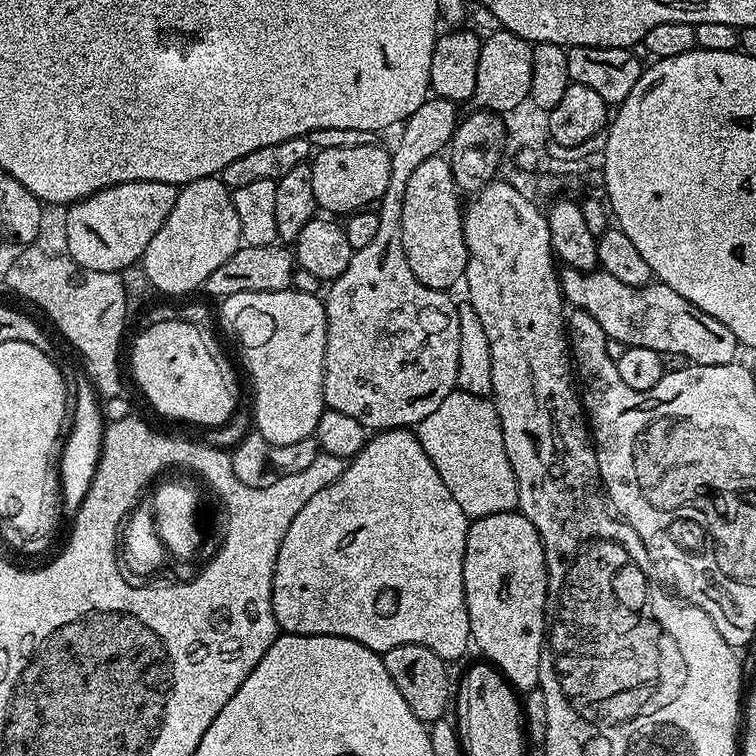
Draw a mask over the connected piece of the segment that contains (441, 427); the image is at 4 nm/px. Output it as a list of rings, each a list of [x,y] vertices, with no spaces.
[[[452,392],[442,398],[442,406],[434,414],[426,414],[422,423],[415,425],[414,431],[422,442],[422,450],[434,462],[434,470],[446,482],[446,490],[454,494],[454,502],[462,506],[469,518],[502,514],[517,507],[518,486],[510,458],[506,458],[502,422],[489,397]]]

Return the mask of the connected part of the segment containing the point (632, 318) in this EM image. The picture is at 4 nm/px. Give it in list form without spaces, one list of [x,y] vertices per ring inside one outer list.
[[[569,267],[559,273],[558,279],[561,293],[573,309],[588,312],[608,338],[616,338],[629,348],[646,346],[658,353],[686,354],[693,364],[702,366],[722,366],[737,359],[734,334],[718,318],[710,318],[710,314],[670,290],[670,286],[653,282],[645,288],[635,288],[599,270],[579,272]]]

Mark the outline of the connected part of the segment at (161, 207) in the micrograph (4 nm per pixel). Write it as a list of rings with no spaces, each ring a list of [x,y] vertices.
[[[139,180],[138,182],[122,182],[113,188],[103,188],[84,200],[78,200],[74,204],[67,205],[64,216],[64,240],[68,243],[67,255],[72,261],[86,270],[98,270],[99,272],[123,273],[132,263],[143,257],[146,246],[150,246],[150,238],[162,230],[162,222],[170,216],[170,210],[174,208],[176,201],[177,185],[166,182],[150,182]]]

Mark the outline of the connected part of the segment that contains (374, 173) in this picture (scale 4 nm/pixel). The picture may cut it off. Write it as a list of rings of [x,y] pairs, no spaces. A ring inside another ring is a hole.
[[[372,143],[370,145],[360,145],[360,146],[342,146],[336,149],[322,149],[317,151],[315,155],[311,157],[310,167],[312,170],[312,185],[314,186],[314,198],[316,199],[317,209],[326,211],[328,214],[336,214],[332,212],[344,212],[343,214],[351,214],[353,212],[358,212],[367,209],[369,206],[375,205],[379,200],[381,200],[386,194],[386,186],[390,186],[390,174],[392,173],[392,157],[390,155],[389,149],[386,147],[379,148],[379,143]]]

